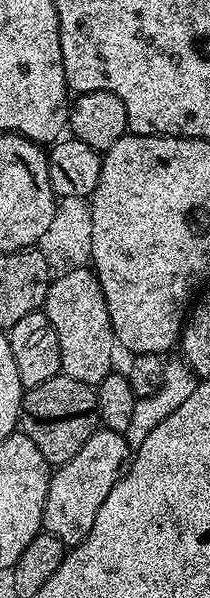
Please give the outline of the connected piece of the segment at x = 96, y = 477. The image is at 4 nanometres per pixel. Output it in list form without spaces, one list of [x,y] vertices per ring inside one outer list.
[[[97,428],[96,433],[90,435],[90,439],[86,439],[86,443],[82,443],[78,455],[74,455],[74,459],[70,459],[66,463],[55,466],[54,472],[49,476],[42,522],[43,532],[57,537],[65,547],[82,543],[82,539],[86,539],[86,535],[90,535],[90,527],[94,527],[94,515],[98,515],[98,507],[102,507],[102,503],[106,503],[106,495],[110,495],[114,483],[118,483],[127,473],[133,452],[134,450],[128,445],[128,441],[122,433],[115,433],[113,429]]]

